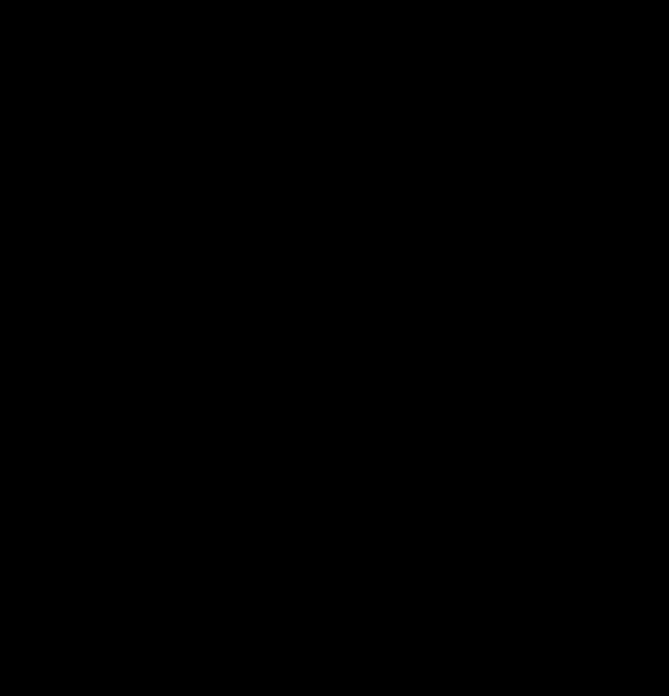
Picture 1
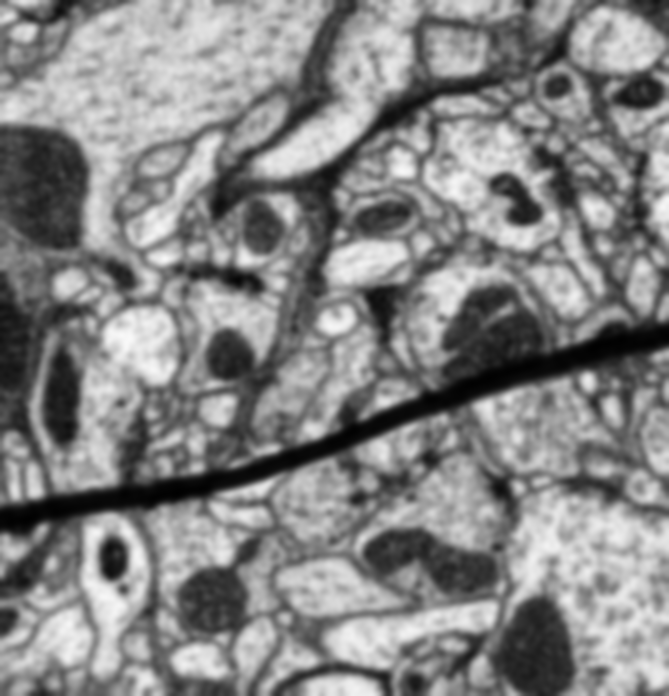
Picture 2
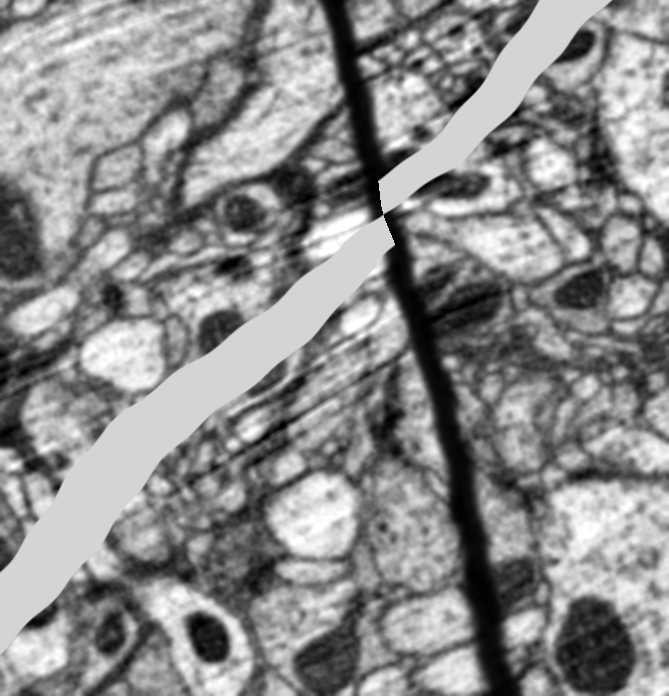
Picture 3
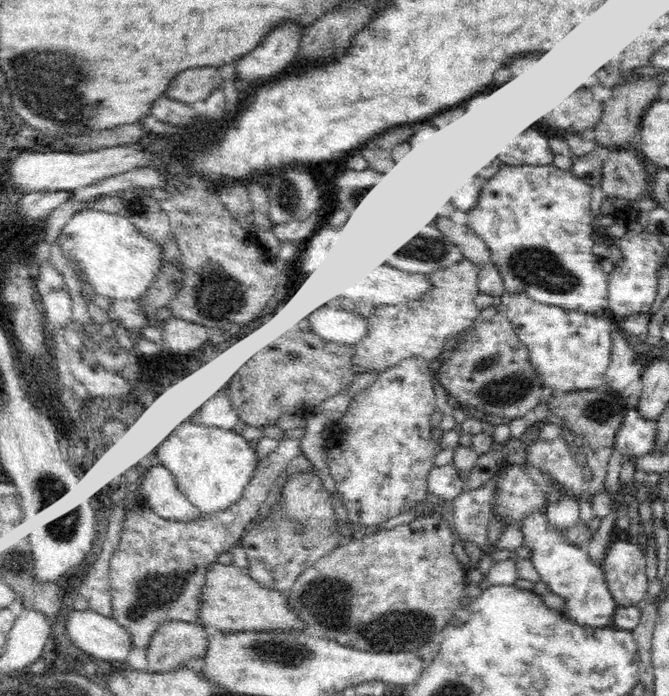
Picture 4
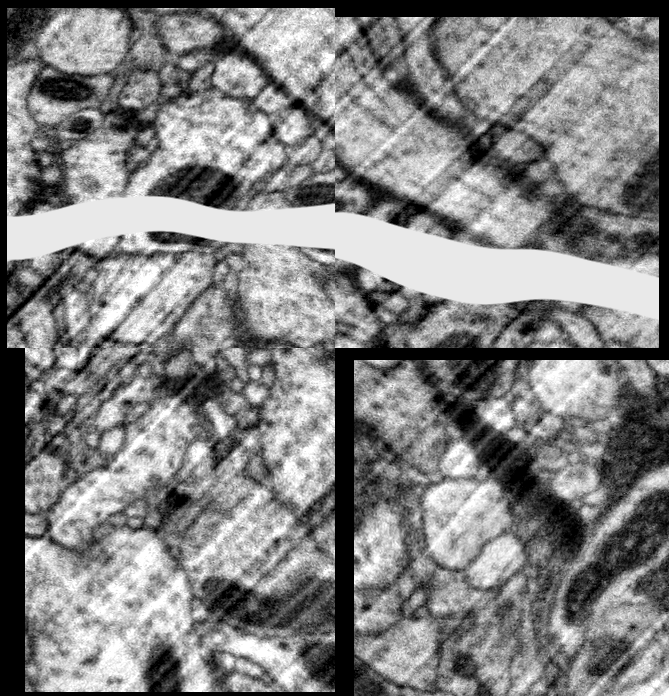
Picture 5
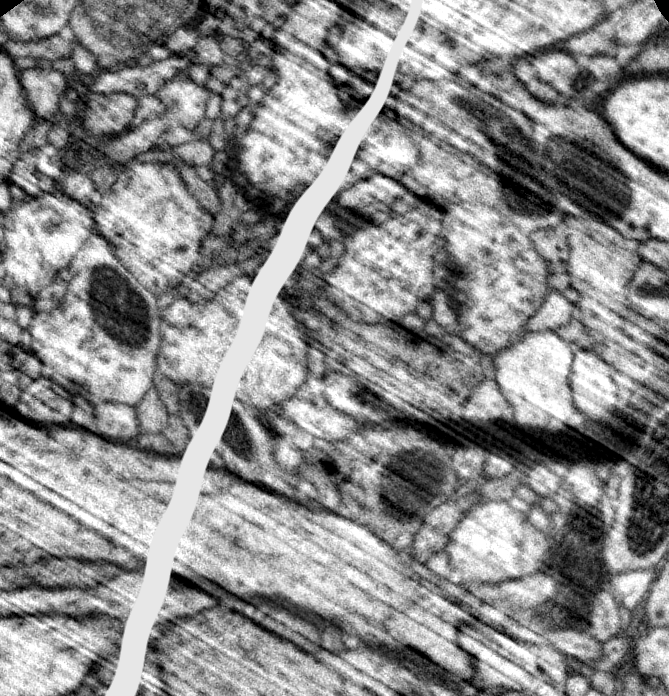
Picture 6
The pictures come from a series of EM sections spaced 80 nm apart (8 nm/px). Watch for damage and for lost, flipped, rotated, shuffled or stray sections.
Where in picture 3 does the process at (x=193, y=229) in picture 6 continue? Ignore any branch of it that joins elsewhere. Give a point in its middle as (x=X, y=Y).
(x=519, y=247)

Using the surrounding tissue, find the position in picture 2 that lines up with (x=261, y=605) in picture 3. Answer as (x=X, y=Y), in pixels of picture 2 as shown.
(x=164, y=531)

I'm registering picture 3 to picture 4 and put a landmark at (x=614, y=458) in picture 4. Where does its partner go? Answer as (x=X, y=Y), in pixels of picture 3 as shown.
(x=608, y=329)

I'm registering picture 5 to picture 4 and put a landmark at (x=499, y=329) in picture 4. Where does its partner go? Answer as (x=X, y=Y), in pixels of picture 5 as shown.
(x=214, y=283)

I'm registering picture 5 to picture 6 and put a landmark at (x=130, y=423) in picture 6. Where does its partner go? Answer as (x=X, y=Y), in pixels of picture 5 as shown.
(x=303, y=133)

